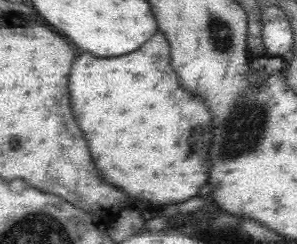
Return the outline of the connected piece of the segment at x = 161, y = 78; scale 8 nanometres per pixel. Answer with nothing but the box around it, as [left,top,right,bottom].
[70,33,212,205]

